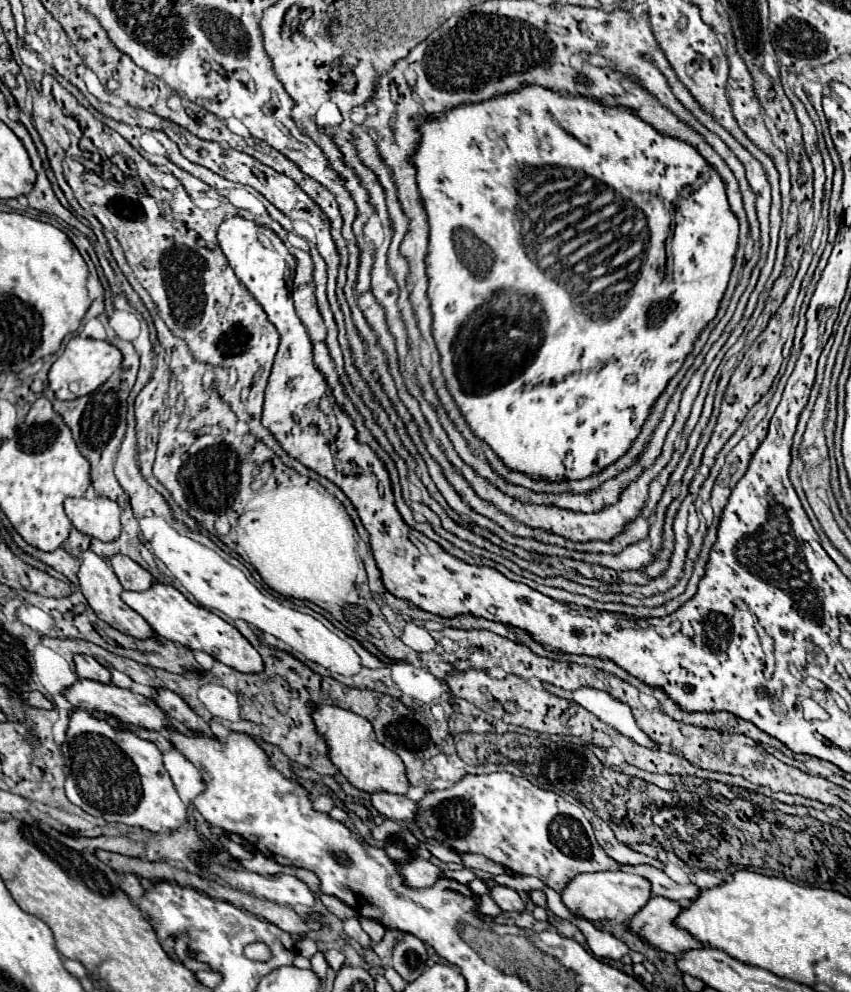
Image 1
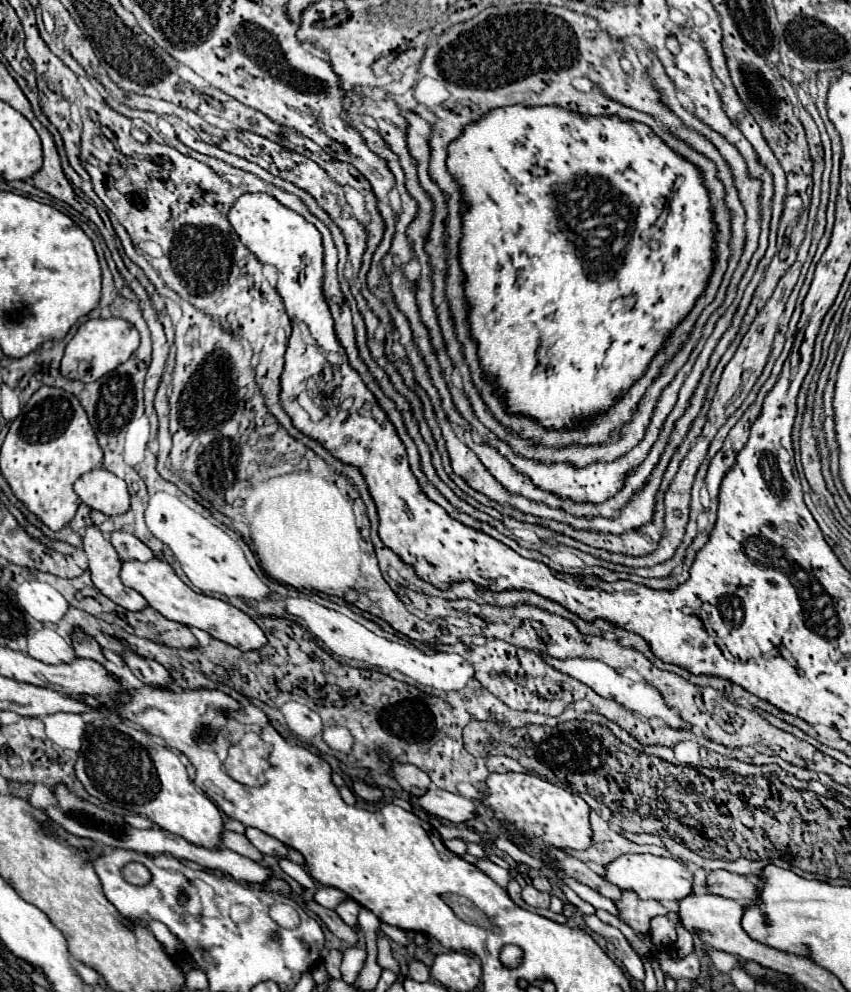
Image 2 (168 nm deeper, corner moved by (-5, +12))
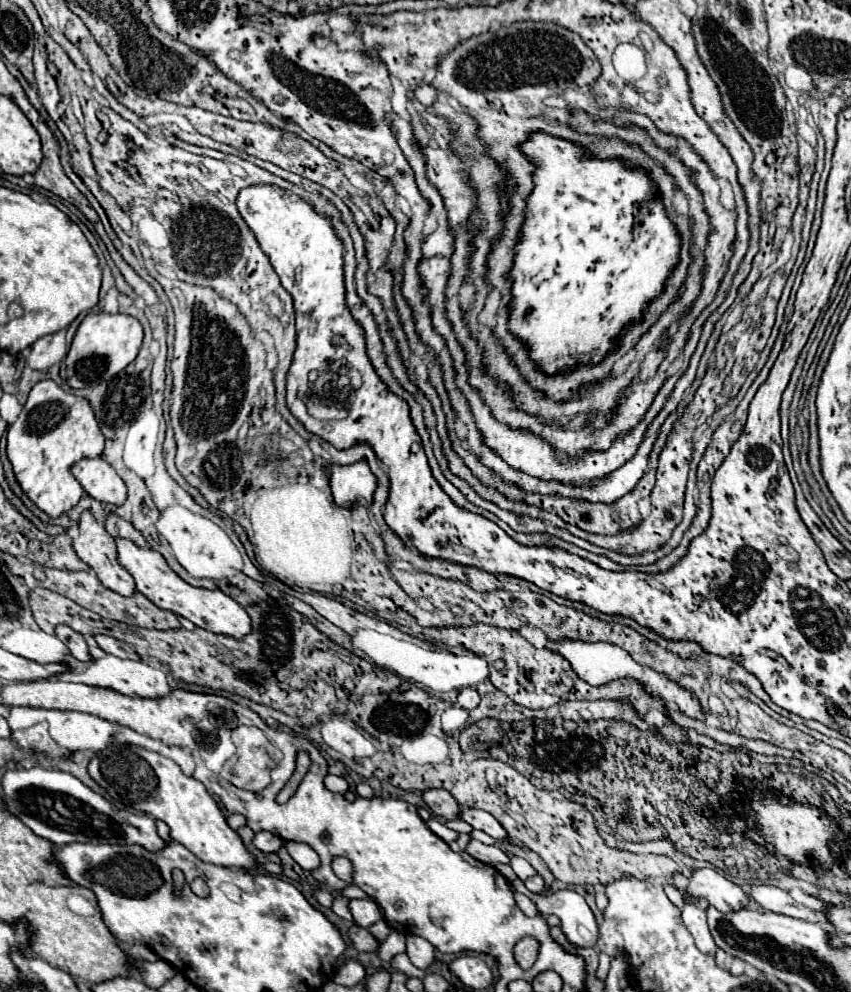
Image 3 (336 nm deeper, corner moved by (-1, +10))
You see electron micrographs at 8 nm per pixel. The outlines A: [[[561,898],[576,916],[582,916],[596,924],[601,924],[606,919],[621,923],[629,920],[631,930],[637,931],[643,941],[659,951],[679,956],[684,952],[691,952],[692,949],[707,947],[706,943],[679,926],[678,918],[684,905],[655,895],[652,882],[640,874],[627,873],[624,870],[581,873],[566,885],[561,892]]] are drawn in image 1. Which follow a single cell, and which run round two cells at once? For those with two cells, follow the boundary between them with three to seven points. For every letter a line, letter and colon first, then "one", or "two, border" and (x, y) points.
A: two, border (656, 895), (642, 907), (629, 920)

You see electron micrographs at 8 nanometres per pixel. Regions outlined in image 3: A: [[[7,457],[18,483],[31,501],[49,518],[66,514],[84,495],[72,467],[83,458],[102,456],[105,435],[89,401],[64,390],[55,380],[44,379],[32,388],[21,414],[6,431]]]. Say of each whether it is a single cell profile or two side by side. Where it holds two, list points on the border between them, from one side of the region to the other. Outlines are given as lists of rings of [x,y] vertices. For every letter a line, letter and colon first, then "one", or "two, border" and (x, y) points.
A: one

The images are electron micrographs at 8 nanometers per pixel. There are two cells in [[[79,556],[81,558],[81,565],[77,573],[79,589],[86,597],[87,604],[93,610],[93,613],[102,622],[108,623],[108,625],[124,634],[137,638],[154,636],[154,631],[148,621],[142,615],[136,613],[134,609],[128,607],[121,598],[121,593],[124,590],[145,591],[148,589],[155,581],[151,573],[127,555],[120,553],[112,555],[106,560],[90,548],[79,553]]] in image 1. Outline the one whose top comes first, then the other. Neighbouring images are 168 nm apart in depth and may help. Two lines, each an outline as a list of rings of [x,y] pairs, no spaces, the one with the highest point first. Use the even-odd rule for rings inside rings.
[[[91,548],[79,553],[79,556],[81,558],[81,565],[77,573],[79,589],[86,597],[87,604],[93,610],[93,613],[102,622],[108,623],[108,625],[124,634],[137,638],[154,636],[154,631],[148,621],[122,601],[121,593],[125,589],[123,589],[118,577],[116,577],[116,573],[113,572],[106,558],[100,557]]]
[[[120,553],[107,559],[123,589],[127,591],[145,591],[154,583],[151,573],[127,555]]]

